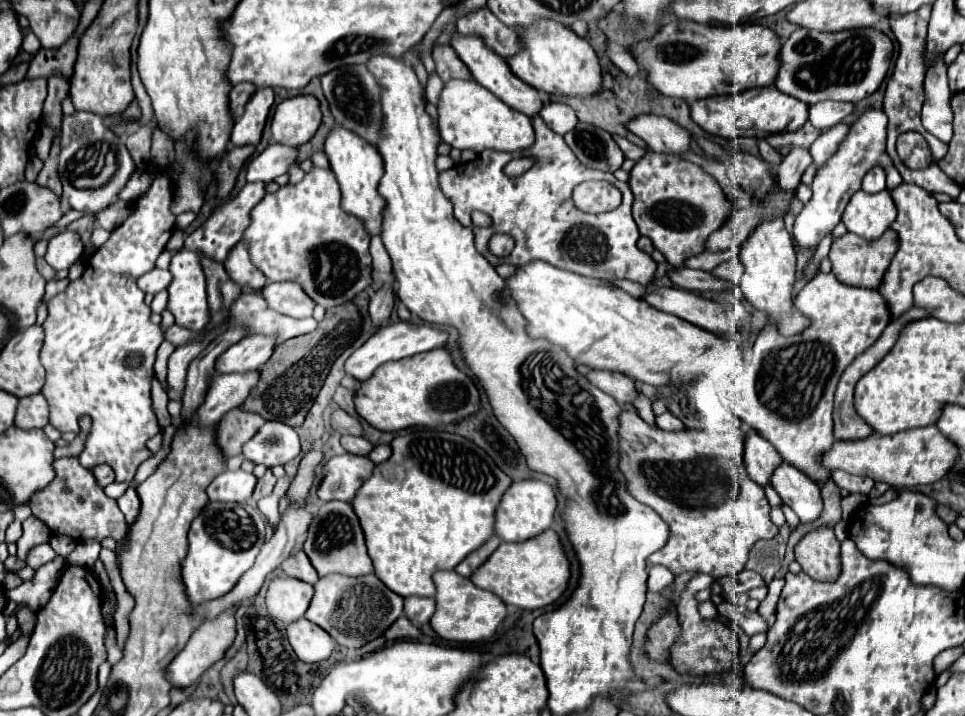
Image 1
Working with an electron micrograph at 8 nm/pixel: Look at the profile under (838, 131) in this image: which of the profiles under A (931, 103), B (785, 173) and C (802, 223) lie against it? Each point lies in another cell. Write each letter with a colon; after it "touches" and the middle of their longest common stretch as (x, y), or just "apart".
A: apart
B: touches (811, 156)
C: touches (836, 148)

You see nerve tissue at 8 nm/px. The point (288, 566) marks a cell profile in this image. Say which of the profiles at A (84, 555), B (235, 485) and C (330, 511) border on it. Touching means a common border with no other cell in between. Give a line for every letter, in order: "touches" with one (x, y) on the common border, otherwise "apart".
A: apart
B: apart
C: touches (310, 561)

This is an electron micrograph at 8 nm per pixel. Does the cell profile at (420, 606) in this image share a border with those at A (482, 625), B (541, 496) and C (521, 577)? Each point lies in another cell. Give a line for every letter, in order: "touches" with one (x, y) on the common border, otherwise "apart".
A: touches (434, 611)
B: apart
C: apart

